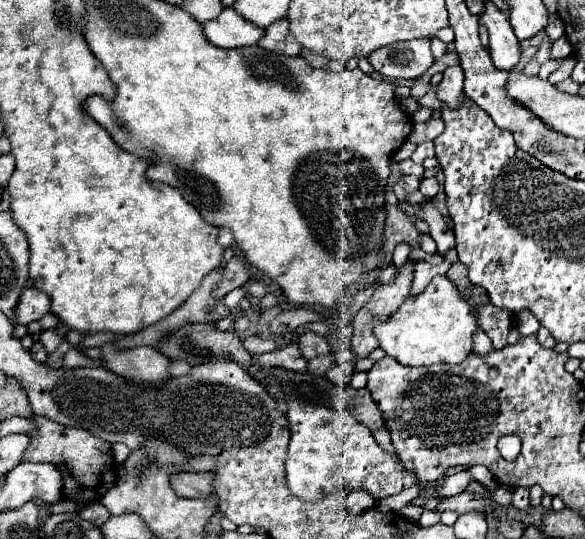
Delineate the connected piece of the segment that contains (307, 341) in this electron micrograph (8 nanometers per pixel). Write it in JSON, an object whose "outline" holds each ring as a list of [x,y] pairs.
{"outline":[[[307,332],[303,336],[299,336],[299,350],[303,354],[305,360],[313,360],[317,356],[325,356],[325,354],[331,354],[331,348],[327,344],[327,340],[319,334],[313,334],[313,332]]]}

